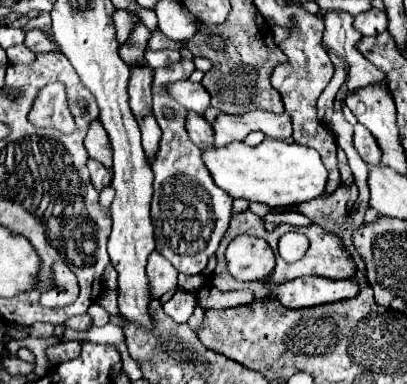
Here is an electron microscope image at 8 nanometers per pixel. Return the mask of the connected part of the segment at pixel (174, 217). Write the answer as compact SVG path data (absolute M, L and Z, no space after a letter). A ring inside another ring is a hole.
M180 60L170 68L156 68L154 70L154 84L152 84L152 94L154 94L154 116L162 128L162 140L160 140L160 150L158 156L152 164L152 172L154 172L154 198L152 198L152 224L154 224L154 238L156 238L156 252L160 252L166 260L170 260L170 264L188 276L194 274L202 274L204 268L208 266L208 260L216 254L220 240L224 238L228 226L230 226L230 218L232 218L232 198L222 192L214 182L212 176L208 174L208 170L202 164L200 158L200 148L196 148L196 144L192 144L192 140L188 138L188 132L184 128L186 122L186 108L180 108L180 104L176 104L168 94L166 94L166 86L174 80L186 80L190 78L190 74L194 72L194 62L192 60ZM166 110L174 112L174 118L166 116Z

